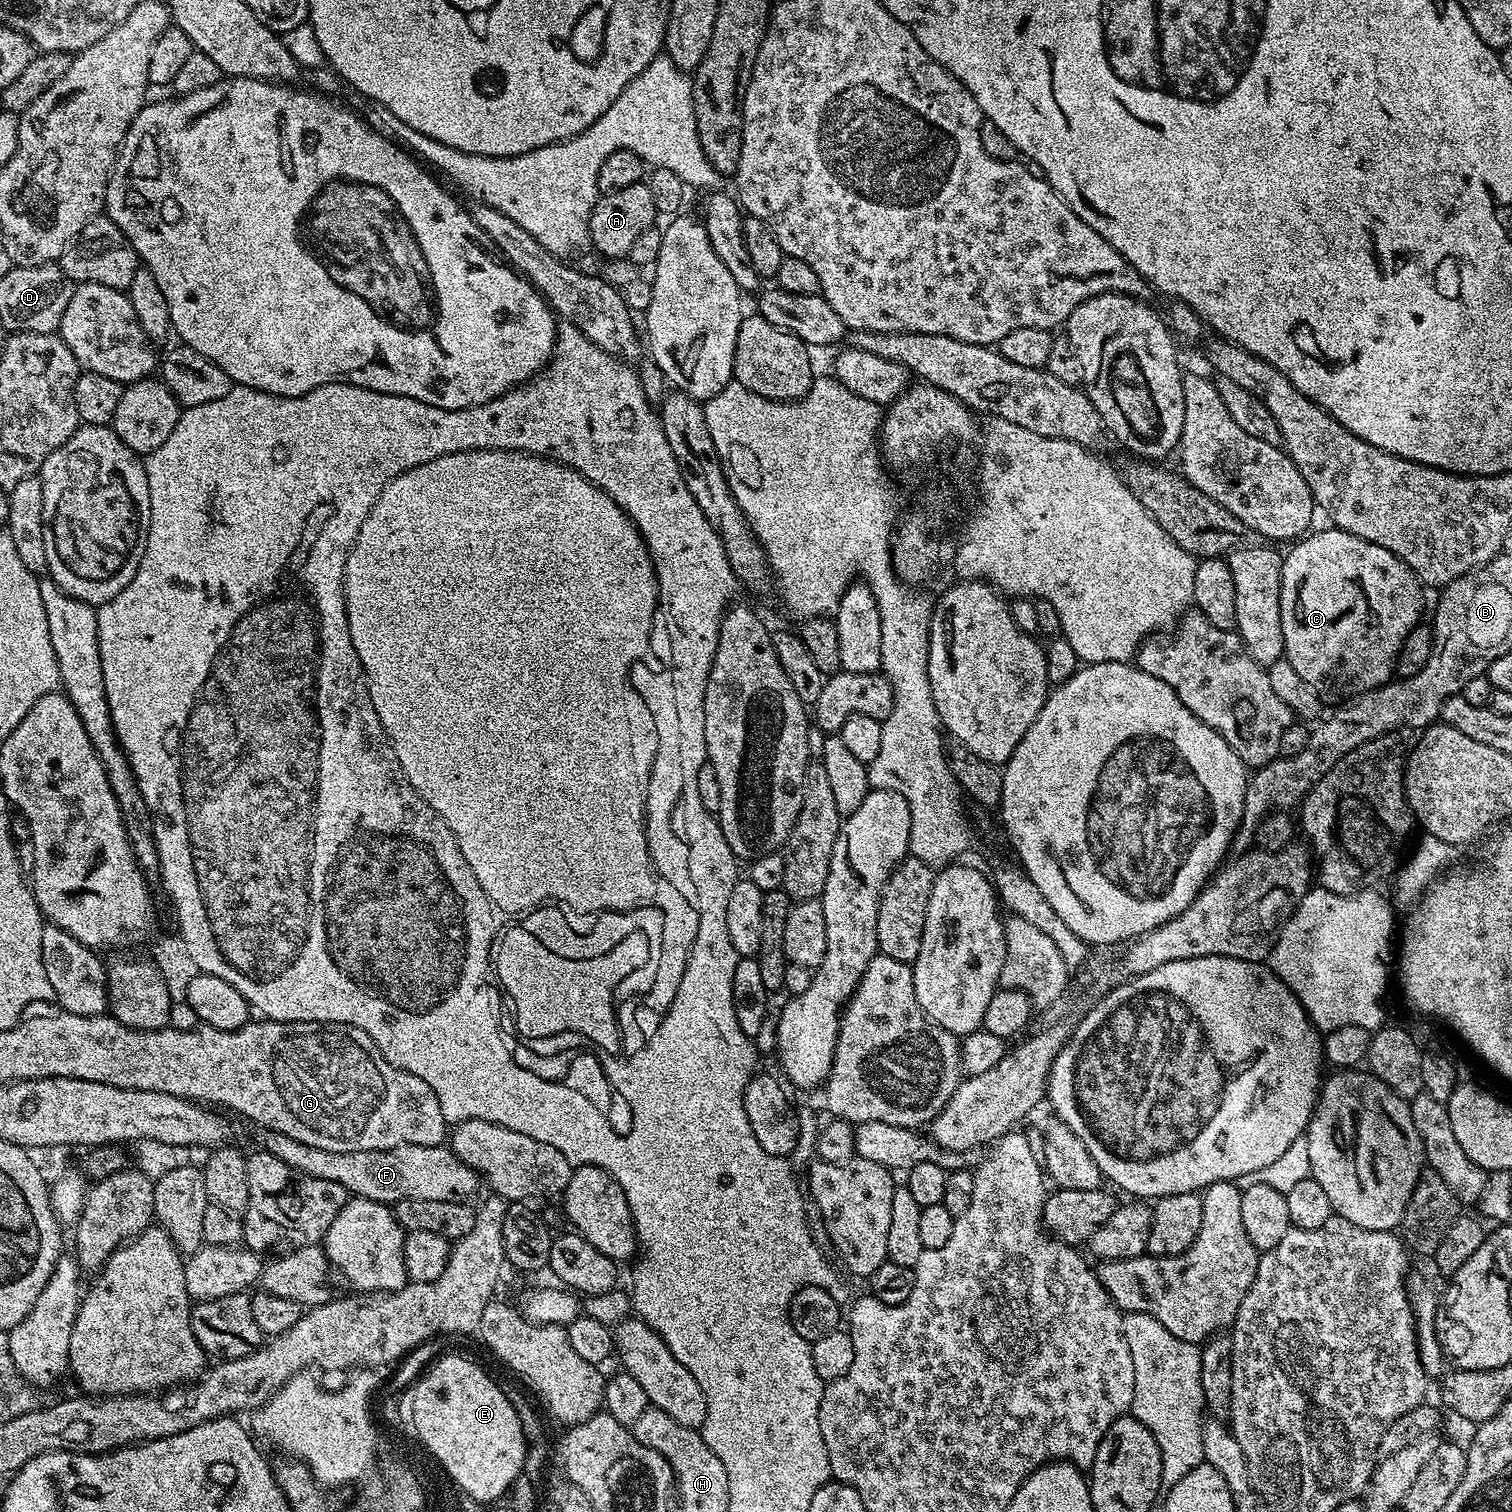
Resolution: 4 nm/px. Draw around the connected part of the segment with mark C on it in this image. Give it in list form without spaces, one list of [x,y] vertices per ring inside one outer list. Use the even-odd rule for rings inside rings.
[[[1324,526],[1321,532],[1309,531],[1303,538],[1297,539],[1291,545],[1287,553],[1283,553],[1280,561],[1280,621],[1282,622],[1282,638],[1284,639],[1284,656],[1321,693],[1327,692],[1352,692],[1351,694],[1363,694],[1380,685],[1389,683],[1393,679],[1396,666],[1396,656],[1400,653],[1402,642],[1410,630],[1421,623],[1420,616],[1420,591],[1422,585],[1416,579],[1416,575],[1410,571],[1390,550],[1382,550],[1382,546],[1374,546],[1374,542],[1366,542],[1354,534],[1344,532],[1341,528]]]

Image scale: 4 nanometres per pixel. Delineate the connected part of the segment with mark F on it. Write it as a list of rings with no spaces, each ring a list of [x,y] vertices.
[[[265,1131],[263,1147],[274,1158],[282,1158],[286,1166],[314,1178],[326,1178],[326,1182],[338,1182],[352,1196],[377,1200],[392,1206],[397,1200],[421,1200],[422,1202],[468,1202],[479,1188],[482,1177],[466,1162],[455,1156],[451,1148],[438,1146],[394,1146],[390,1150],[354,1150],[335,1152],[318,1146],[306,1146],[286,1134]]]

